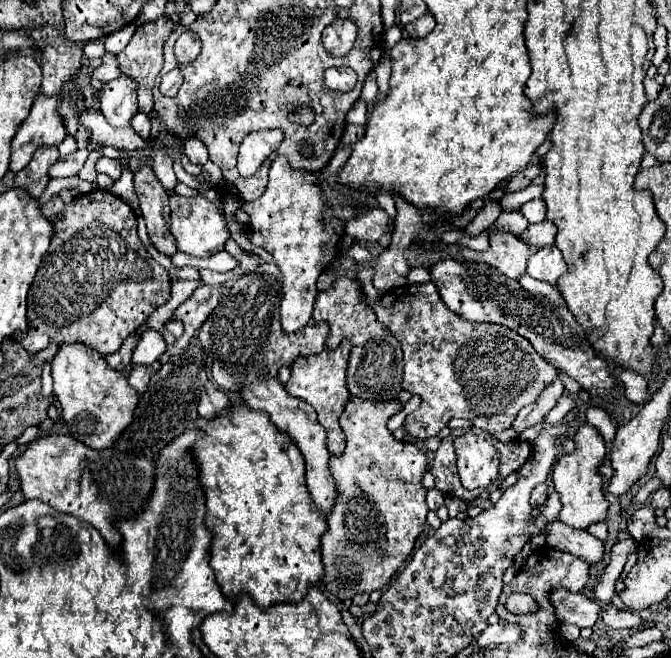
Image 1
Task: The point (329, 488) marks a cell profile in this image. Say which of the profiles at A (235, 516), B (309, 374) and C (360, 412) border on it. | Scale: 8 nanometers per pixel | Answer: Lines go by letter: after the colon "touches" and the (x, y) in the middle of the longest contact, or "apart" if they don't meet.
A: touches (299, 451)
B: touches (315, 413)
C: touches (335, 483)

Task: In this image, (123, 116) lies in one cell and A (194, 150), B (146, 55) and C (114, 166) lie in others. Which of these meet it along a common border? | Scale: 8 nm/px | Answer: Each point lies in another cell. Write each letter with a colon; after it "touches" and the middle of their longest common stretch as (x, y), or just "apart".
A: apart
B: touches (137, 88)
C: apart

